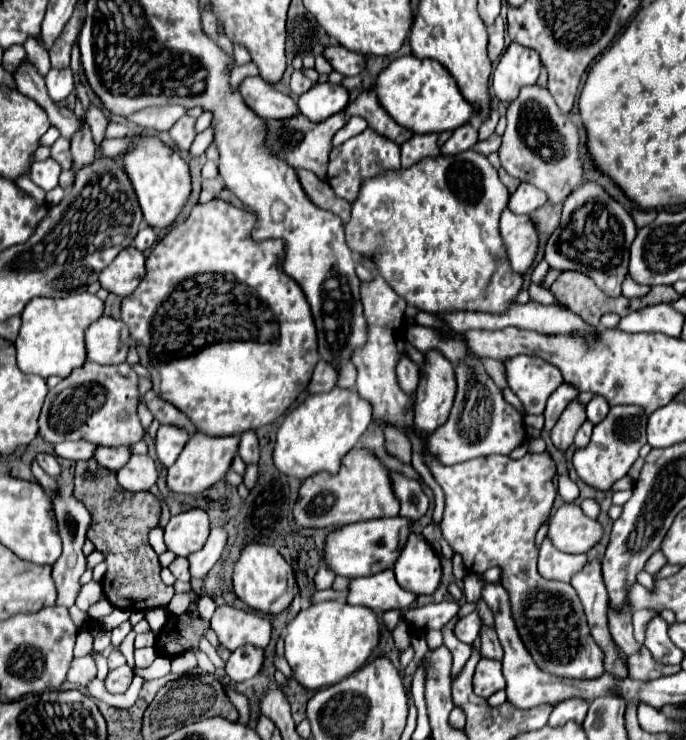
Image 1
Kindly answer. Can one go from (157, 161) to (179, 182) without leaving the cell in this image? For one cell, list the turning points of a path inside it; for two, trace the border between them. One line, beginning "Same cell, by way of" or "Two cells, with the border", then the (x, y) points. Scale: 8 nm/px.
Same cell, by way of (166, 174)

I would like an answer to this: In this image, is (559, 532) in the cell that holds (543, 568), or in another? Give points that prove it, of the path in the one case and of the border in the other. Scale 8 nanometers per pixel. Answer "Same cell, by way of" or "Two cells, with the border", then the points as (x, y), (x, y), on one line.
Two cells, with the border (548, 535), (550, 537), (551, 543), (554, 543), (554, 546), (558, 548), (559, 551), (567, 552), (568, 554), (584, 553), (586, 555)

